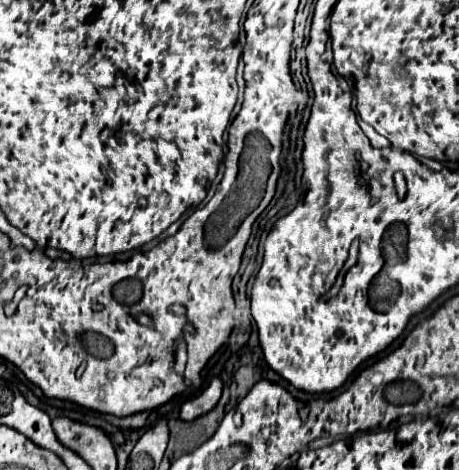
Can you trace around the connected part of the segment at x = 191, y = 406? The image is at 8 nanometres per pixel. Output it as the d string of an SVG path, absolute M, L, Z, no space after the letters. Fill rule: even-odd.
M213 377L211 383L197 397L191 397L181 405L181 419L191 421L191 419L211 411L221 397L221 389L223 389L223 381L219 377Z

